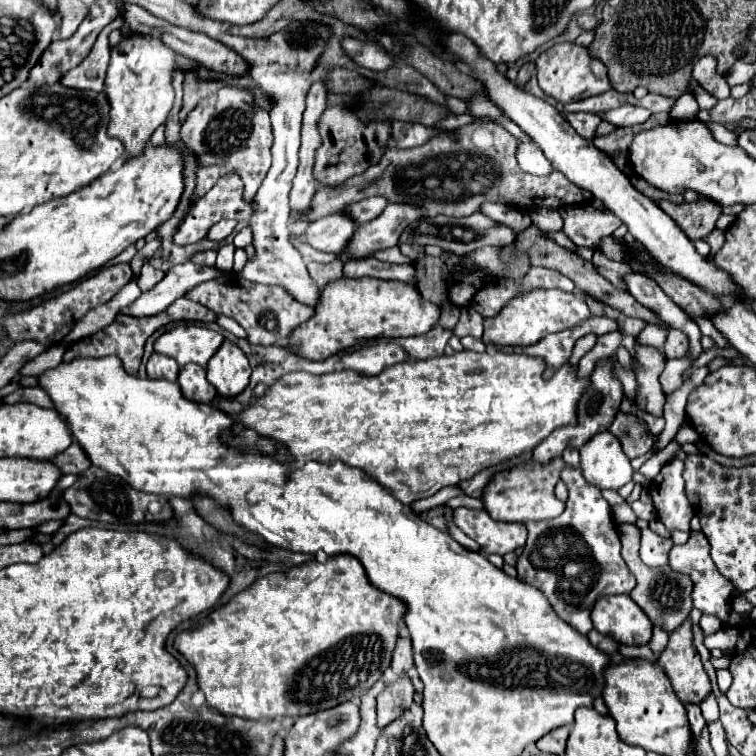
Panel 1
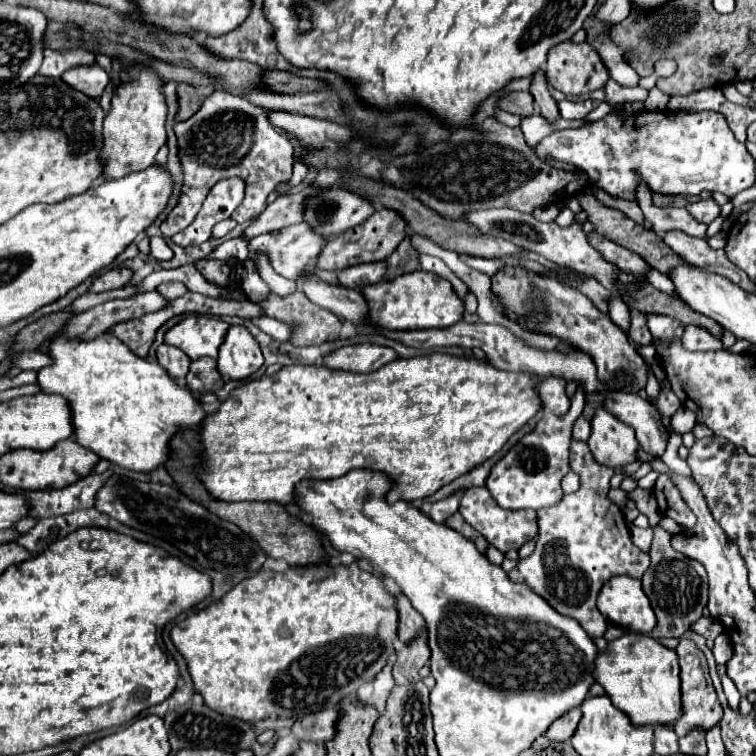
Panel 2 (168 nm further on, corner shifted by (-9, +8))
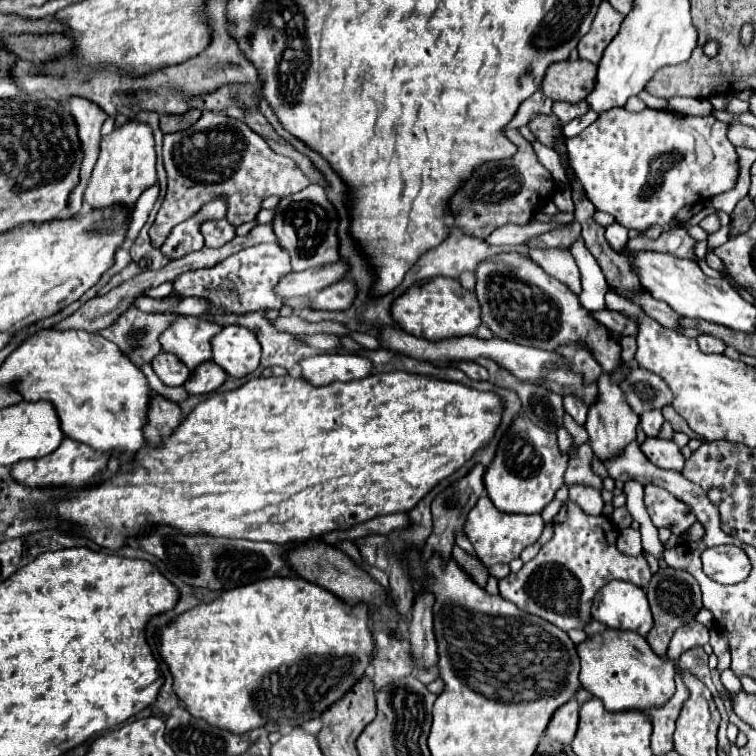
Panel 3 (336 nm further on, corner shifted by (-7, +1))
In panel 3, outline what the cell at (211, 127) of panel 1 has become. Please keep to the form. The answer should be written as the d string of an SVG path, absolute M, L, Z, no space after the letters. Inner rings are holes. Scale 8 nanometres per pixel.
M205 111L201 119L183 133L177 131L165 135L163 163L169 187L157 219L149 229L153 247L161 247L175 225L193 217L217 195L229 197L227 219L231 225L239 227L241 223L255 219L255 215L261 211L263 199L271 195L285 197L309 185L309 179L301 173L295 161L275 153L245 121L215 111Z

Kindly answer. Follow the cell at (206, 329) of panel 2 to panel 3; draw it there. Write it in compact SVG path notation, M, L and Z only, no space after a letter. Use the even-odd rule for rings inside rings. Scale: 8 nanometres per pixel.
M179 317L161 337L165 351L177 355L191 371L211 359L211 339L221 331L219 325L201 317Z

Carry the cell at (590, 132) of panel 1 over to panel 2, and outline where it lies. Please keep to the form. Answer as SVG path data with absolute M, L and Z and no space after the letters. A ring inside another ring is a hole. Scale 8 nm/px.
M561 100L559 110L565 120L581 120L585 118L599 102L597 100L585 100L585 102L575 102L575 100Z

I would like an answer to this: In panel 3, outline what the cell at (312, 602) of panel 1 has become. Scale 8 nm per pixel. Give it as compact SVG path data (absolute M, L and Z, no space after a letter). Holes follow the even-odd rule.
M269 577L225 591L213 603L179 615L161 631L159 653L173 673L175 693L191 715L243 735L269 723L297 727L319 717L361 681L373 661L375 641L365 603L347 605L337 595L301 577Z

